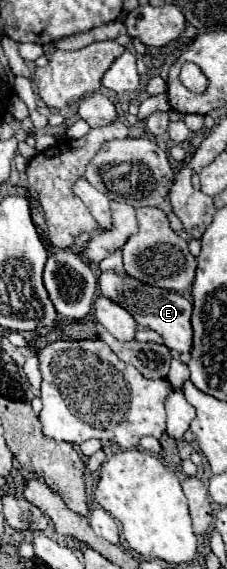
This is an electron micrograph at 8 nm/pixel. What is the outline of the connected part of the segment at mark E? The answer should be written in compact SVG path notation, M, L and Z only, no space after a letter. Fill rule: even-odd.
M112 271L100 273L98 285L100 285L102 295L112 299L114 303L122 305L136 319L138 325L142 325L146 329L154 329L164 339L166 347L174 349L176 353L190 353L190 349L192 349L192 325L190 325L192 303L190 303L190 299L186 299L174 291L144 285L138 279L128 277L128 275L120 277Z

